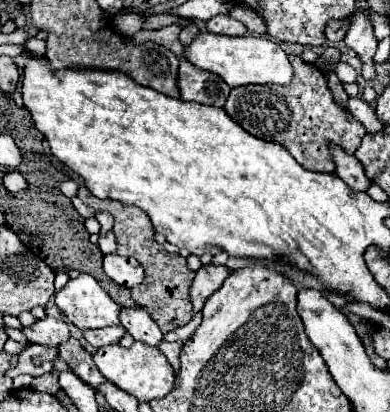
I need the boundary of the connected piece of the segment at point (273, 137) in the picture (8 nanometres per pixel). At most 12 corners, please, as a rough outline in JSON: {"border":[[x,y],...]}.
{"border":[[290,56],[286,88],[232,88],[224,110],[304,168],[334,172],[366,130],[326,76]]}

